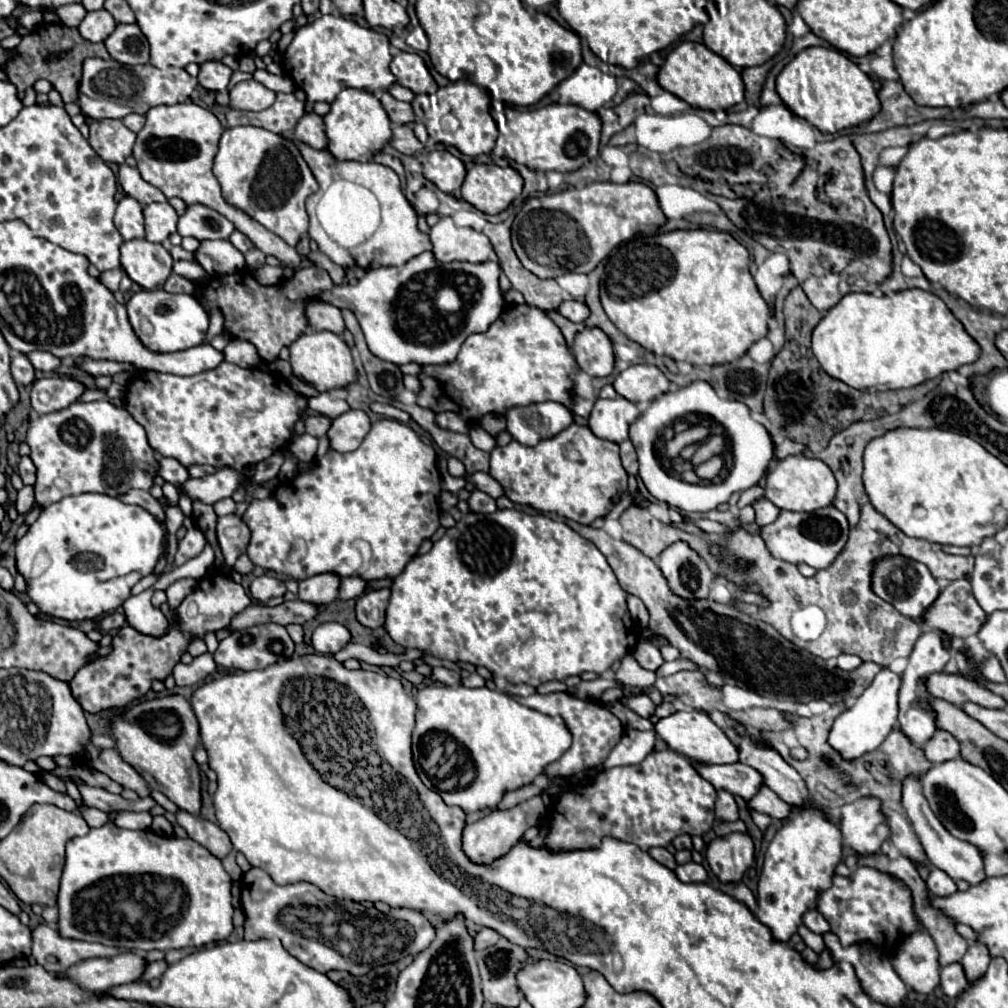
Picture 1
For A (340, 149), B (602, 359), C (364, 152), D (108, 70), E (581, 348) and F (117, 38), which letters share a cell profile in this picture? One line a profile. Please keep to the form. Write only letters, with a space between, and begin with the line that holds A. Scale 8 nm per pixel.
A C
B E
D
F

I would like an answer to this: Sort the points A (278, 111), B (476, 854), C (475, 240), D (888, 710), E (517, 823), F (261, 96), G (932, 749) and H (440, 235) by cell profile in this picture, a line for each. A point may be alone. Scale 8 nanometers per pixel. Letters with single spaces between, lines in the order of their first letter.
A
B E
C H
D
F
G

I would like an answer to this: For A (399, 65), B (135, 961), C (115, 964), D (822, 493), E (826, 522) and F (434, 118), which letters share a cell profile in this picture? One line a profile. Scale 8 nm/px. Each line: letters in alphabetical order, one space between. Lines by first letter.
A
B C
D
E
F

